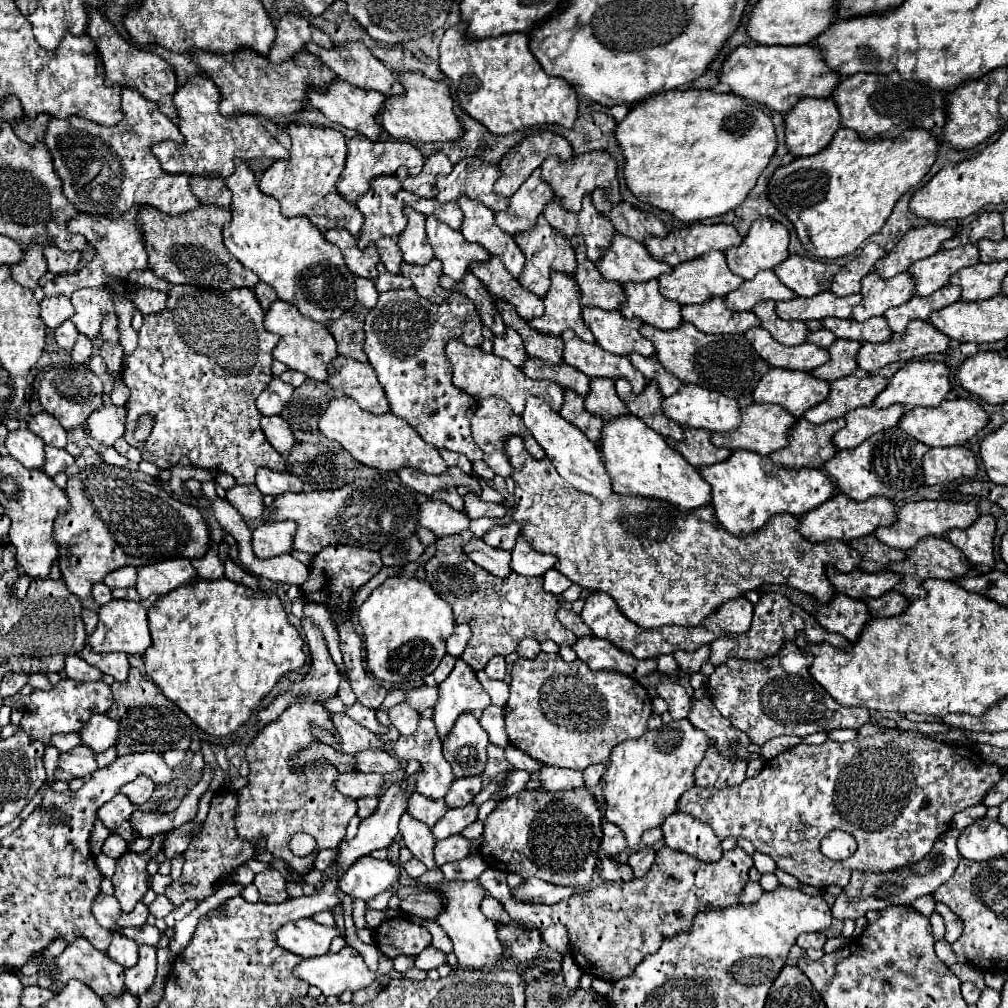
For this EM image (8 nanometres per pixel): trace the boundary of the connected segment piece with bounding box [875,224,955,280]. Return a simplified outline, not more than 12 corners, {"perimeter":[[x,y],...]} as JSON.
{"perimeter":[[927,224],[907,230],[875,274],[887,280],[933,256],[951,228]]}

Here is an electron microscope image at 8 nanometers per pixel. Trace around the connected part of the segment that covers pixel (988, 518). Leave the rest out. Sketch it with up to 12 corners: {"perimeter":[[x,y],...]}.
{"perimeter":[[995,518],[945,538],[963,552],[975,574],[993,570]]}

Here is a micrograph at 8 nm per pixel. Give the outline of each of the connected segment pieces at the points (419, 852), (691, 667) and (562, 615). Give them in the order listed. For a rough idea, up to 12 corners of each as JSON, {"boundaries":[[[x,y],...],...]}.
{"boundaries":[[[407,812],[399,820],[405,846],[427,868],[435,838],[427,824]],[[709,646],[695,652],[675,652],[685,674],[699,672],[709,660]],[[557,610],[557,618],[577,638],[591,636],[589,626],[579,614]]]}

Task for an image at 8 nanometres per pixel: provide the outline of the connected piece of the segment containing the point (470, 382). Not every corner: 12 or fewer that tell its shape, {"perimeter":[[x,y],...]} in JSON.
{"perimeter":[[447,342],[453,384],[481,400],[503,398],[515,414],[529,396],[555,412],[563,388],[531,380],[479,346]]}

